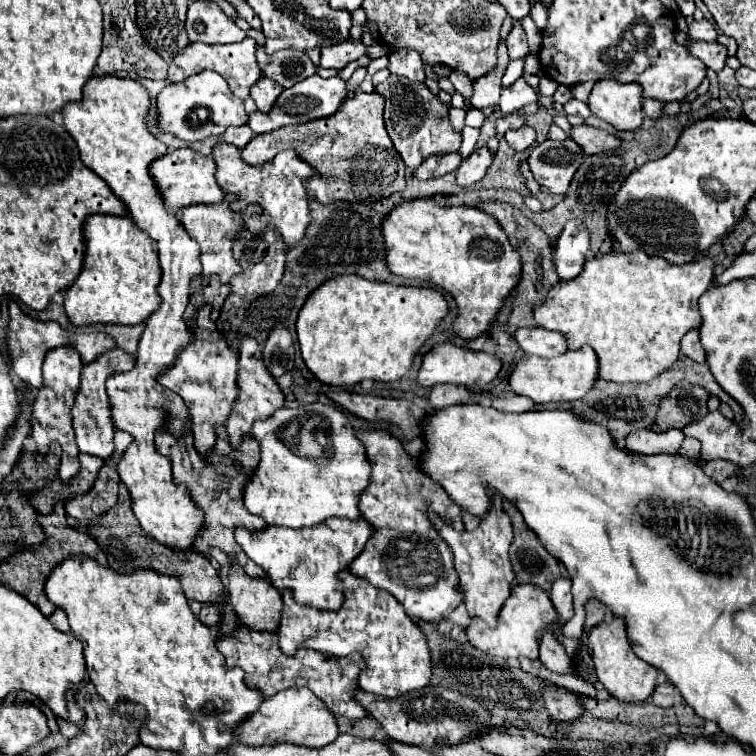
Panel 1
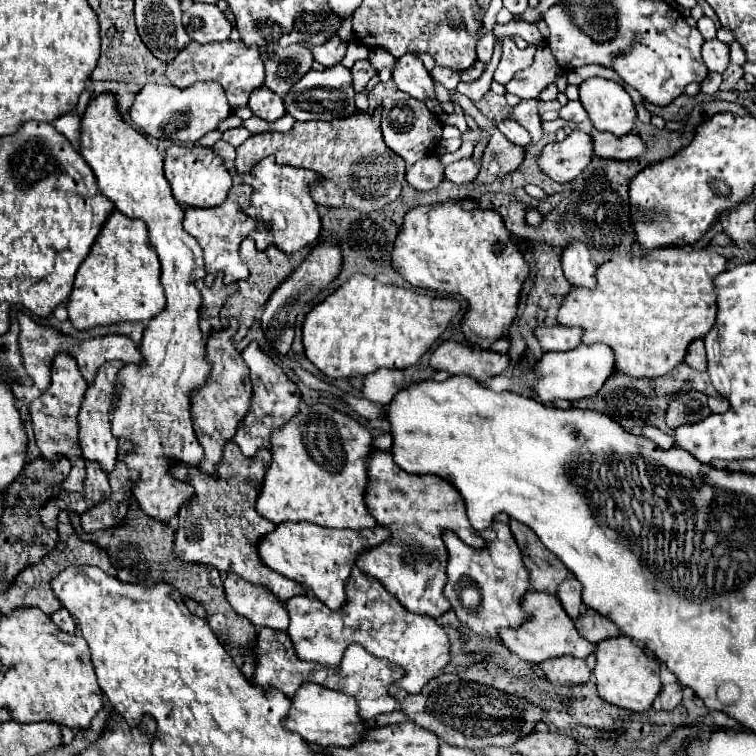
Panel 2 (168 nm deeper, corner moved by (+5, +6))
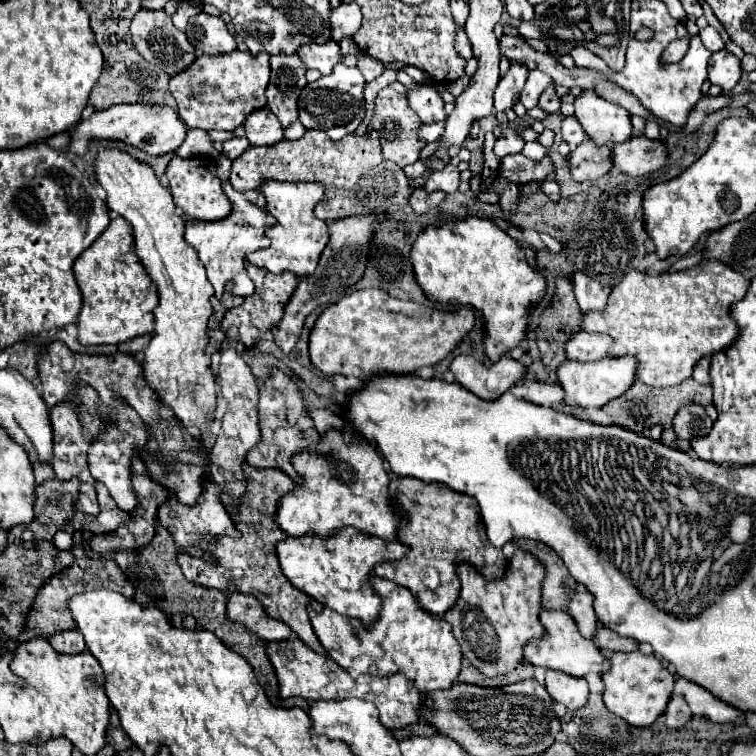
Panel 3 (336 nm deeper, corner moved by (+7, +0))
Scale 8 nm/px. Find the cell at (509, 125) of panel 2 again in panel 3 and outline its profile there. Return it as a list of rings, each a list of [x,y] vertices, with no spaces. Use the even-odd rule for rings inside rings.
[[[506,127],[502,129],[502,135],[496,139],[494,143],[494,153],[498,159],[506,157],[506,155],[514,155],[514,153],[520,153],[524,147],[524,141],[522,137],[512,129],[512,127]]]

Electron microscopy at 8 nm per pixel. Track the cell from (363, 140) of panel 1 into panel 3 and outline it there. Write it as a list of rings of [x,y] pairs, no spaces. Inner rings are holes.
[[[310,129],[302,139],[290,141],[282,139],[280,143],[272,147],[248,147],[234,163],[232,163],[232,175],[230,183],[236,191],[248,191],[248,189],[260,189],[264,181],[320,181],[326,187],[324,199],[316,205],[316,215],[322,221],[336,221],[352,215],[370,215],[370,213],[390,213],[396,207],[402,207],[410,199],[408,189],[408,177],[400,167],[386,167],[384,157],[380,153],[380,139],[378,133],[371,131],[369,135],[348,135],[340,141],[330,141],[328,135],[320,129]]]

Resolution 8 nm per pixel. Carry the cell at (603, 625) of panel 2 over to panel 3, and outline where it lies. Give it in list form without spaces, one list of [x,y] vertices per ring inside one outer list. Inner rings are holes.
[[[598,629],[598,633],[596,633],[596,645],[604,651],[604,653],[616,653],[616,651],[636,651],[638,649],[638,641],[634,641],[632,637],[622,637],[622,635],[618,635],[618,633],[614,633],[614,631],[610,631],[610,629]]]

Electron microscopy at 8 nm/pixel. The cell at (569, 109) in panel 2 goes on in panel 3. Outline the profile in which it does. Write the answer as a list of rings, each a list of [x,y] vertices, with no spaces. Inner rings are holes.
[[[566,117],[562,121],[562,139],[568,145],[580,145],[586,139],[586,133],[584,133],[582,125],[576,121],[576,117]]]

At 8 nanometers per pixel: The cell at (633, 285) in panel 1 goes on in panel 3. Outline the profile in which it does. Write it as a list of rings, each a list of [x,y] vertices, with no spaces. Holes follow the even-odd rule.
[[[704,261],[700,267],[678,271],[678,273],[662,273],[648,275],[640,271],[628,273],[610,293],[608,309],[604,313],[584,313],[582,327],[592,333],[606,333],[614,339],[610,357],[632,355],[640,359],[638,379],[650,387],[672,387],[692,377],[694,365],[702,357],[710,357],[718,351],[728,349],[738,337],[738,325],[730,315],[730,307],[738,303],[750,287],[750,281],[738,271],[730,269],[720,261]]]

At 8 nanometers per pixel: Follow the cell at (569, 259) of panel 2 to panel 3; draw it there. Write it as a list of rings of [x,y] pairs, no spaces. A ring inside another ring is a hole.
[[[574,273],[572,283],[574,283],[574,293],[576,293],[582,313],[602,311],[606,307],[610,293],[598,281],[592,281],[592,277],[584,273]]]

